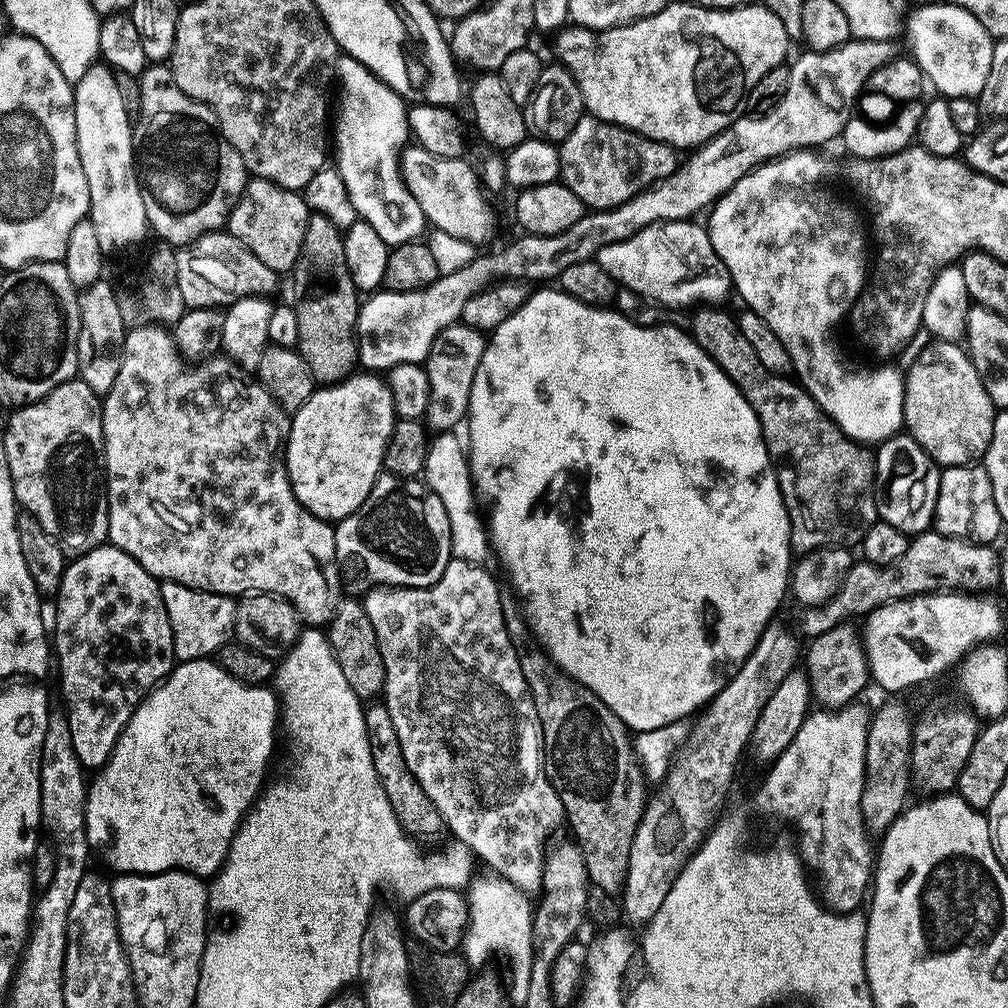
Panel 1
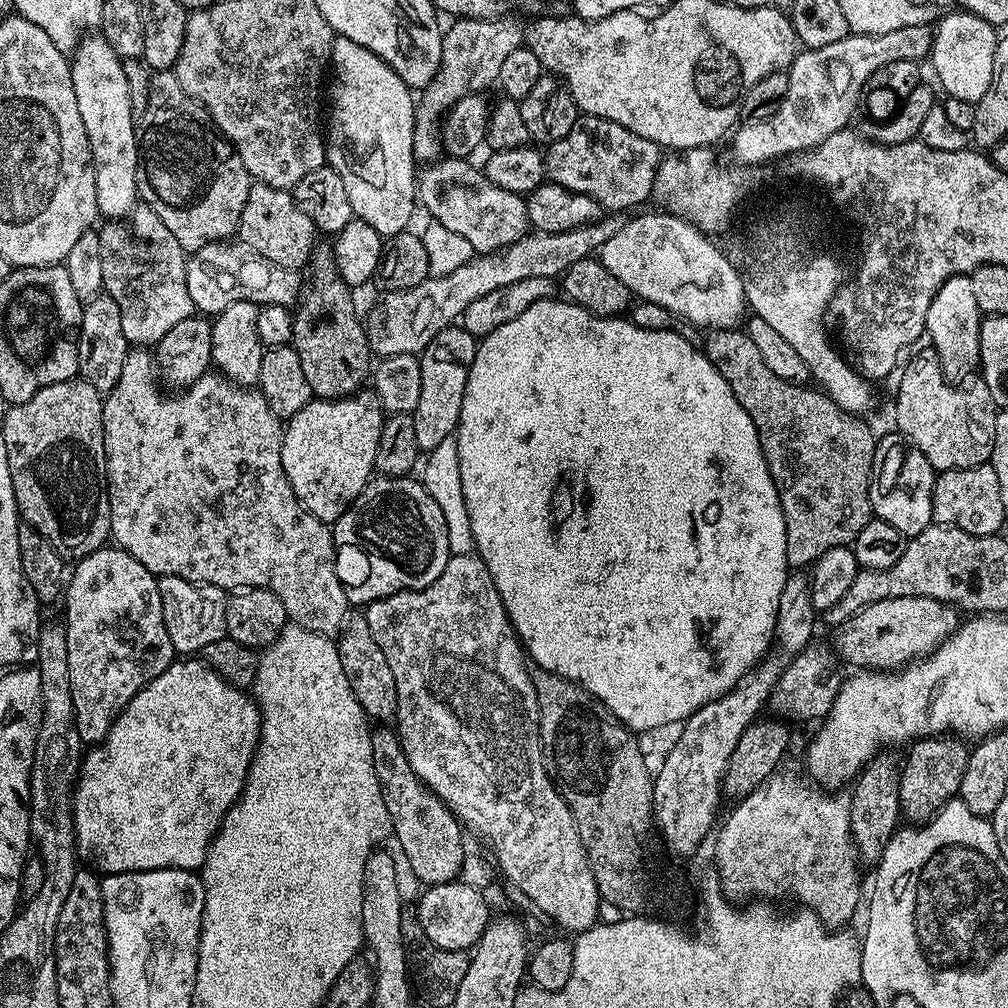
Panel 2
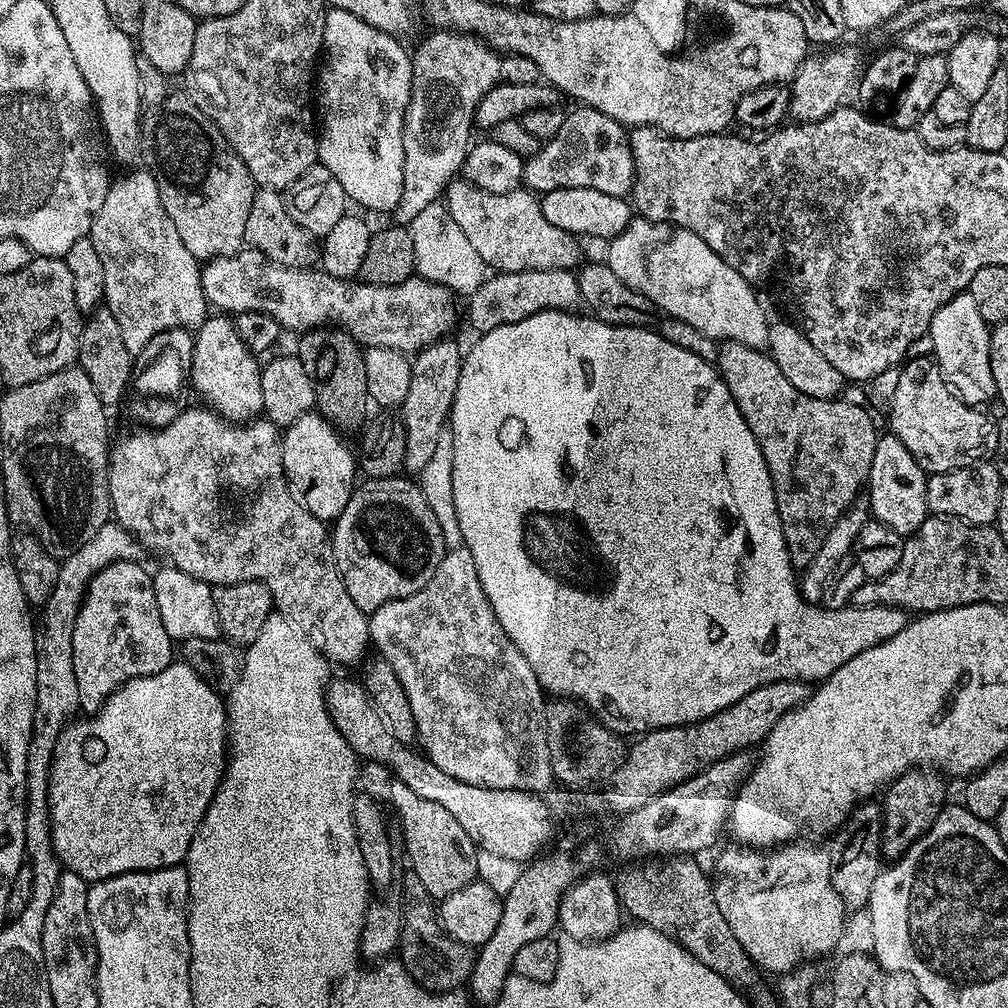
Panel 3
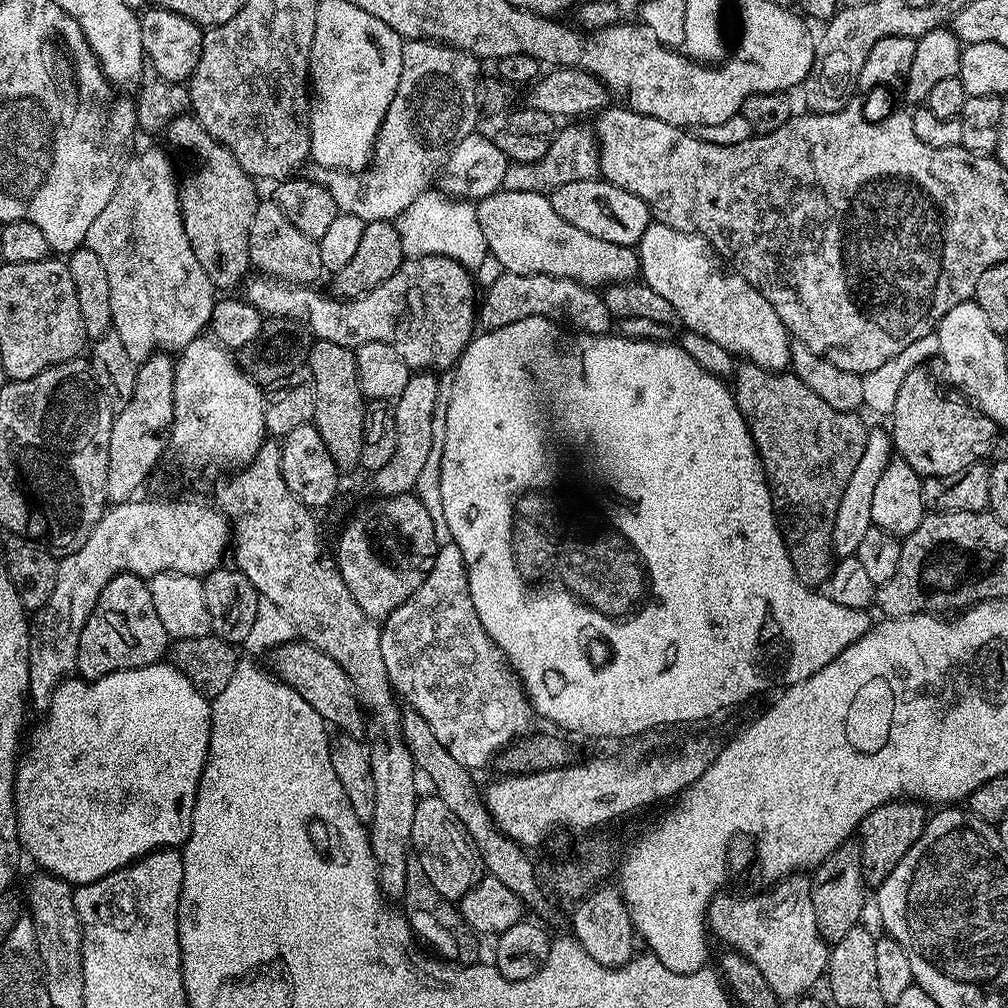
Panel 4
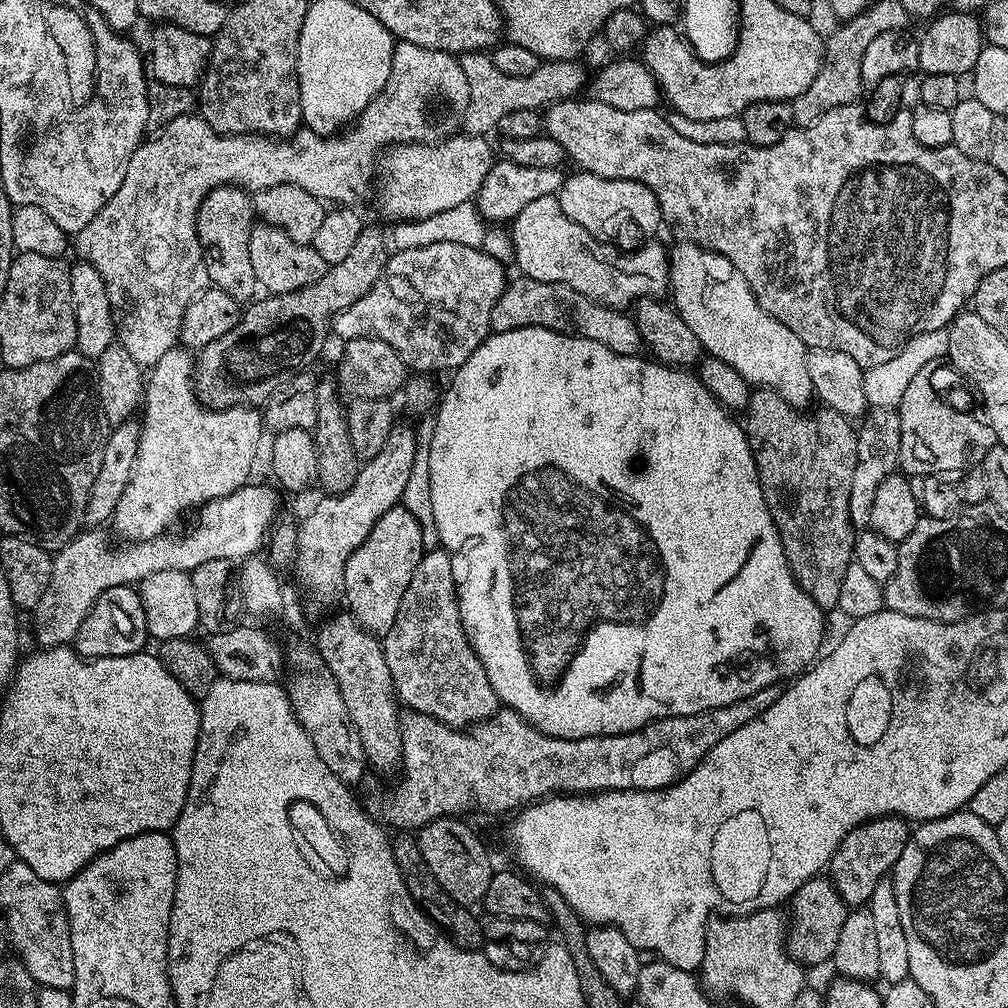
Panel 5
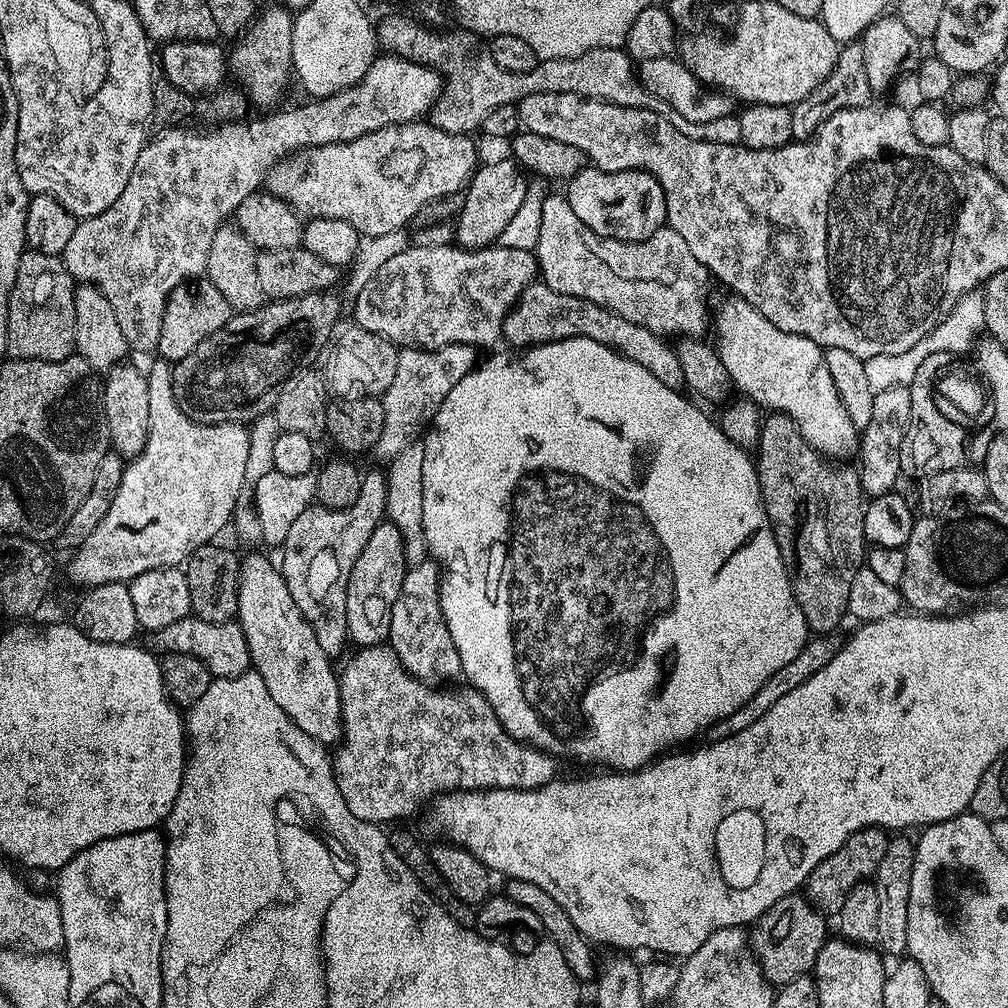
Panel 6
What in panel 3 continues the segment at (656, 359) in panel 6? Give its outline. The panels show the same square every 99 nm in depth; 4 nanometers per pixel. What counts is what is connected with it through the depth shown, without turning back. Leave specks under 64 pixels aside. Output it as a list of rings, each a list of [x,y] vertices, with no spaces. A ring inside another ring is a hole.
[[[551,268],[550,270],[522,270],[521,272],[496,272],[489,275],[474,290],[472,296],[467,297],[468,320],[477,328],[477,333],[483,334],[494,330],[498,326],[517,324],[522,318],[530,318],[530,314],[549,312],[552,308],[559,312],[571,312],[581,307],[580,291],[576,281],[576,272],[566,268]]]

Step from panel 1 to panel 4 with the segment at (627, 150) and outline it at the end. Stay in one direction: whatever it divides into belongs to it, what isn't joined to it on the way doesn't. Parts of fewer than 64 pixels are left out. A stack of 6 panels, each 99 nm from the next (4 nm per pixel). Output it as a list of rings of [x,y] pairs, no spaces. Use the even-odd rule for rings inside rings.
[[[572,122],[569,128],[561,127],[551,137],[546,158],[529,164],[509,163],[504,179],[504,188],[509,192],[543,192],[551,194],[566,182],[595,180],[600,176],[600,146],[596,143],[596,133],[591,127],[583,128],[583,123]]]

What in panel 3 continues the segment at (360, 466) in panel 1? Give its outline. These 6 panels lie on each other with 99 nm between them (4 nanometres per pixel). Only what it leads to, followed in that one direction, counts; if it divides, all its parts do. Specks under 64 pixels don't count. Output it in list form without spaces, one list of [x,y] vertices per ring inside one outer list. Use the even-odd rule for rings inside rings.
[[[319,411],[306,413],[298,422],[282,432],[282,462],[284,477],[300,505],[314,518],[325,522],[335,522],[346,510],[346,502],[350,502],[353,492],[358,487],[358,456],[340,436],[335,424]]]

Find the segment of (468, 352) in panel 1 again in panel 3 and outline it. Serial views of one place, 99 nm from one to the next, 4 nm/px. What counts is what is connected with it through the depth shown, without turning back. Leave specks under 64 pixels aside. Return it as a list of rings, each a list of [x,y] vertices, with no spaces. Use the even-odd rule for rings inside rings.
[[[452,338],[437,340],[422,351],[415,353],[410,374],[410,394],[406,394],[402,405],[402,419],[406,430],[406,458],[403,471],[419,474],[422,466],[430,462],[438,447],[438,437],[449,423],[452,415],[454,394],[458,390],[458,378],[462,374],[464,356],[462,348]]]

